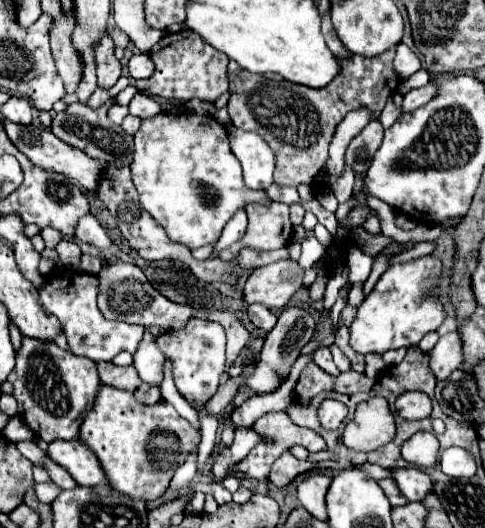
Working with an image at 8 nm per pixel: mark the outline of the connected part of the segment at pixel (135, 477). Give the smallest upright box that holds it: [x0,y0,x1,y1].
[79,385,201,499]

